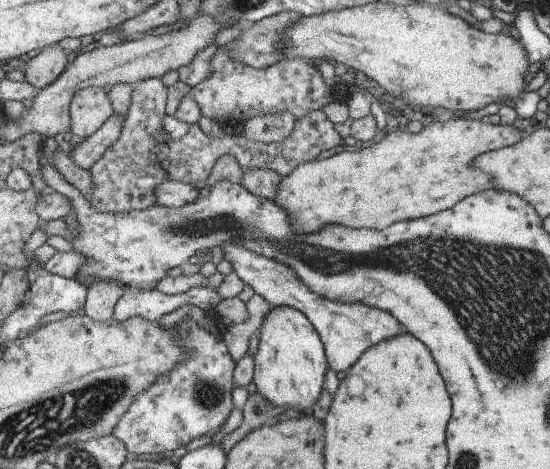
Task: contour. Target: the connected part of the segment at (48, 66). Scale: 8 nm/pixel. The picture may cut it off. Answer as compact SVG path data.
M53 45L31 58L24 68L25 81L39 92L53 84L68 68L68 52Z

